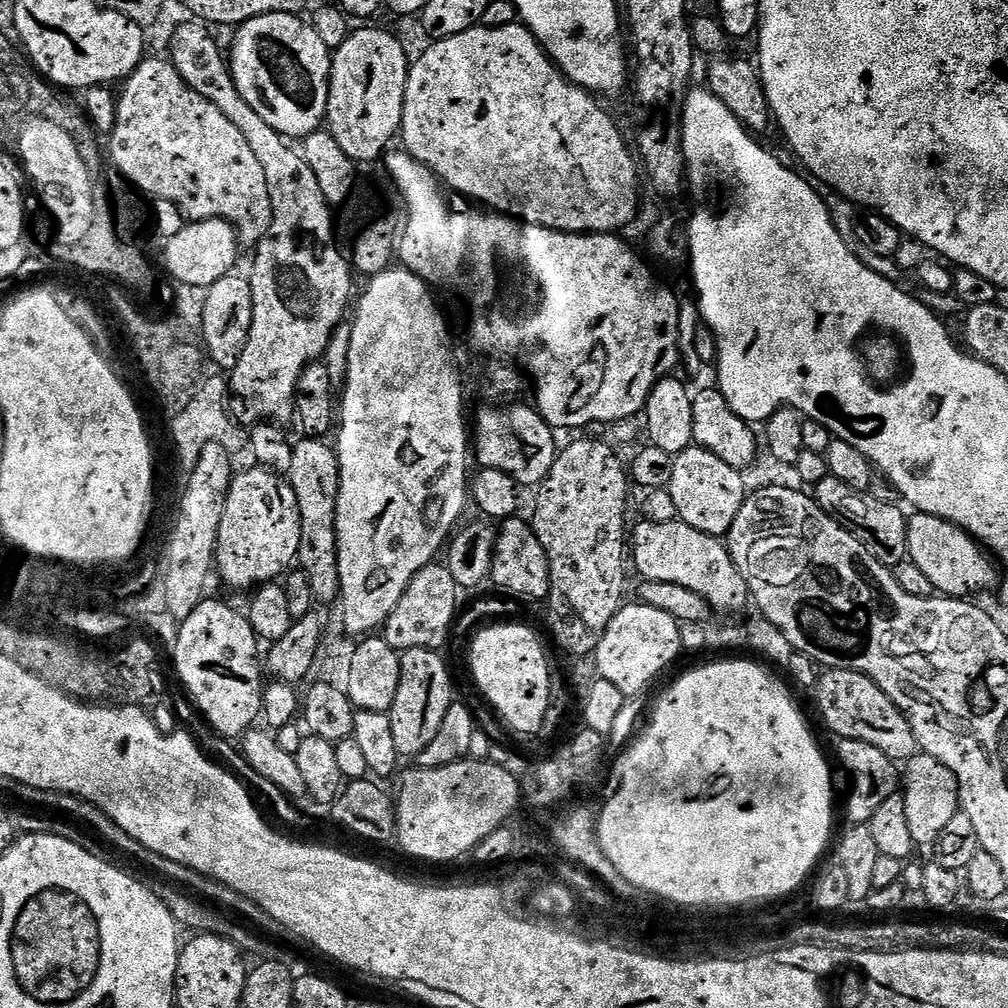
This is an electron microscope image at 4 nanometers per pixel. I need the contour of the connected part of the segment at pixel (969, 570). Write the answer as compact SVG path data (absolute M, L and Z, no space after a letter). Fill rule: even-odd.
M925 512L908 516L907 559L912 560L918 570L923 570L930 582L934 582L937 593L948 598L964 598L969 595L967 592L984 592L992 583L997 583L997 565L976 537L969 536L956 524Z

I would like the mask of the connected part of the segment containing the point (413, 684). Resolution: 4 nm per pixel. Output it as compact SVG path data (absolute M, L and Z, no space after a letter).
M412 648L401 655L398 694L394 694L390 713L394 746L400 751L401 757L415 758L434 741L434 736L442 726L442 718L446 718L454 701L452 676L440 655L439 651L431 648Z

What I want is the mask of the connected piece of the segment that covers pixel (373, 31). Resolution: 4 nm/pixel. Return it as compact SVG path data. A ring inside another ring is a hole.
M360 26L357 32L356 29L349 31L346 42L342 42L342 46L332 52L332 73L328 79L326 124L332 136L353 162L376 159L379 161L389 147L387 144L392 139L397 139L402 122L404 95L410 67L410 56L404 53L398 37L391 36L380 28L364 27L368 26Z

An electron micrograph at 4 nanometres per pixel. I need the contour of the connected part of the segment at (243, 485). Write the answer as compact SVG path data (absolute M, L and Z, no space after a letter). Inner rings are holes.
M254 466L258 468L248 468L245 472L237 471L232 477L232 484L228 487L228 497L224 503L222 510L222 518L218 526L218 538L216 539L216 554L214 557L214 568L220 576L224 579L224 584L228 588L248 588L247 590L255 589L262 584L271 584L279 581L280 575L291 566L292 563L297 563L300 556L300 543L302 542L302 522L300 521L300 507L298 506L298 498L294 494L292 485L288 483L287 479L279 471L273 470L268 466Z

